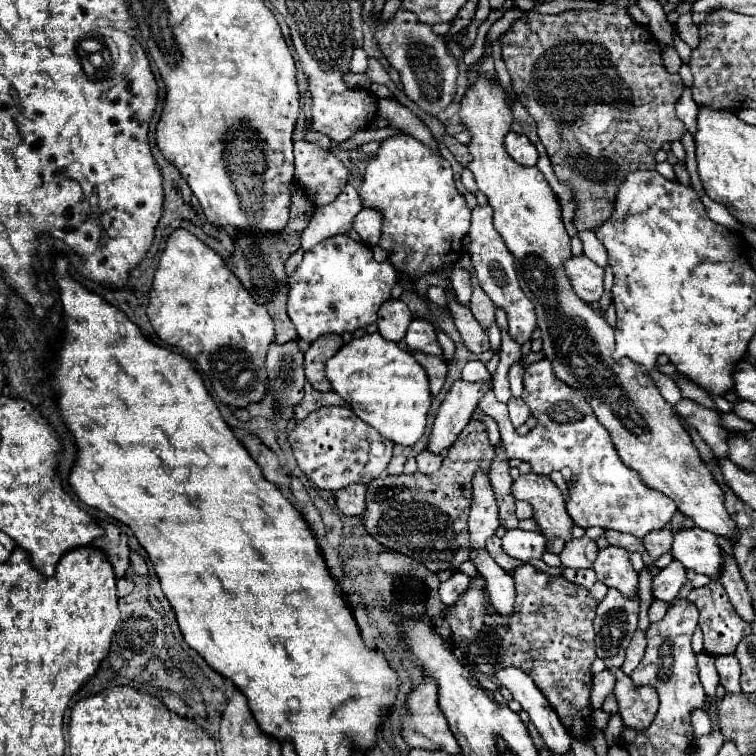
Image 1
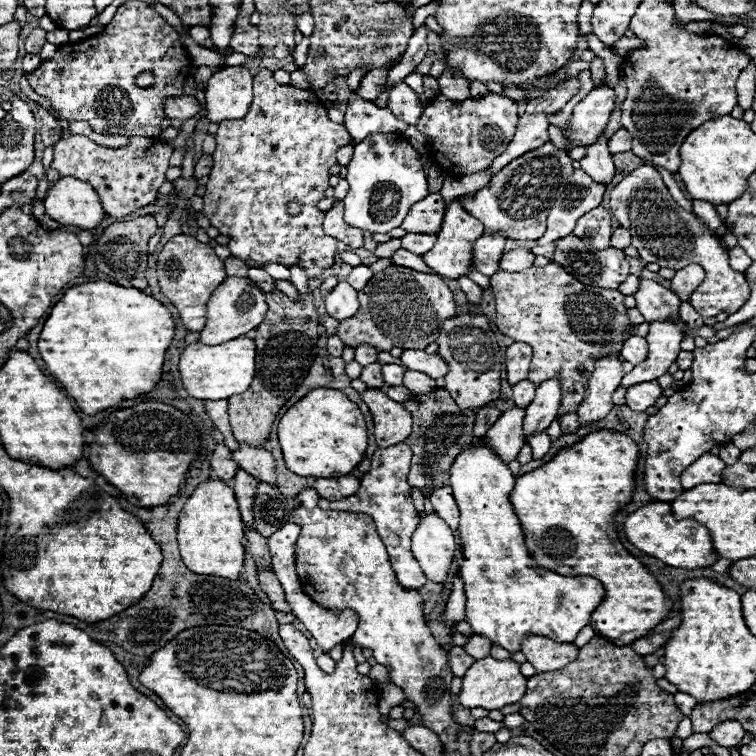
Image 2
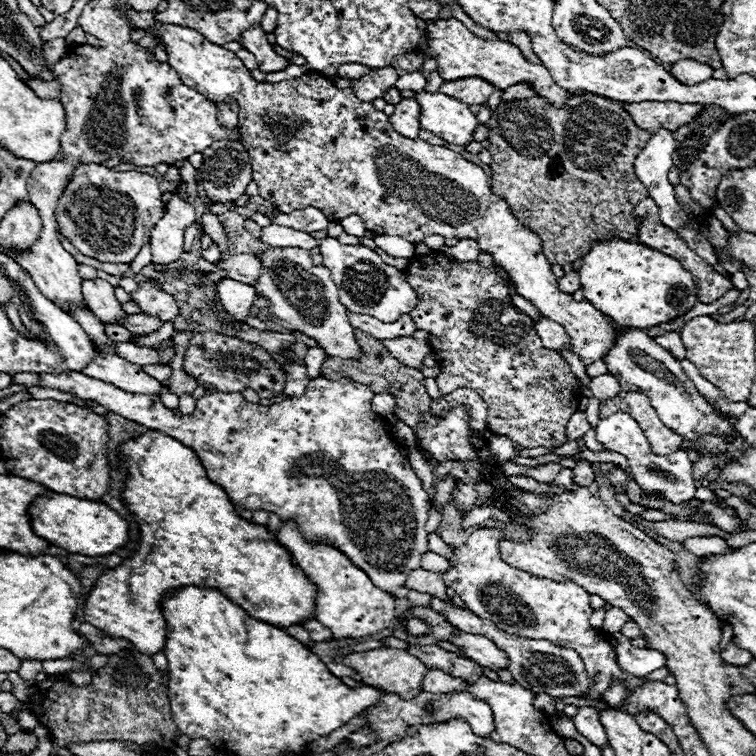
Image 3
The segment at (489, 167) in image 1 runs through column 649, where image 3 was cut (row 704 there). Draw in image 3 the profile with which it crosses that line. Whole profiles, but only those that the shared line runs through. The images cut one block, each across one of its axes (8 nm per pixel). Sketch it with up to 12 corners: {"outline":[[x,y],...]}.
{"outline":[[382,694],[366,726],[396,742],[410,726],[468,720],[480,738],[494,730],[488,704],[460,694]]}

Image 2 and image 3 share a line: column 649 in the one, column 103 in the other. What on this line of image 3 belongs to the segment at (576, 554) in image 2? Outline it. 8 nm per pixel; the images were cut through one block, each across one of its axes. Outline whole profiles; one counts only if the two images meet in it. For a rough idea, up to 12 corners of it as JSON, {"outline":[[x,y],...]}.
{"outline":[[120,444],[140,526],[88,624],[152,656],[160,598],[216,588],[252,618],[314,618],[316,586],[236,514],[194,450]]}

